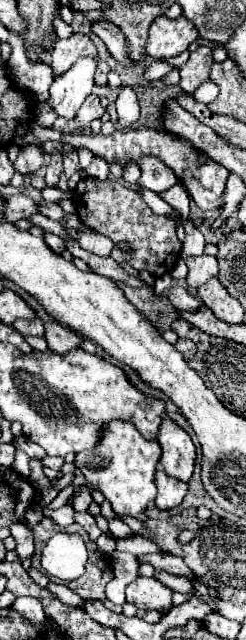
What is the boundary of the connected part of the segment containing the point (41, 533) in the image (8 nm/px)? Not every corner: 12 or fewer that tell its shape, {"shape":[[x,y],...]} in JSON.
{"shape":[[47,518],[35,526],[33,568],[41,568],[41,550],[61,526]]}

